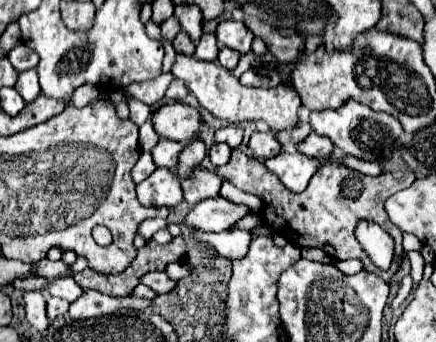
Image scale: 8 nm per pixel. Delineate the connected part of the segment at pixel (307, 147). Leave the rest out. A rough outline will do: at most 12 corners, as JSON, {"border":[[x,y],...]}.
{"border":[[311,133],[297,145],[307,157],[327,159],[333,155],[329,137]]}

